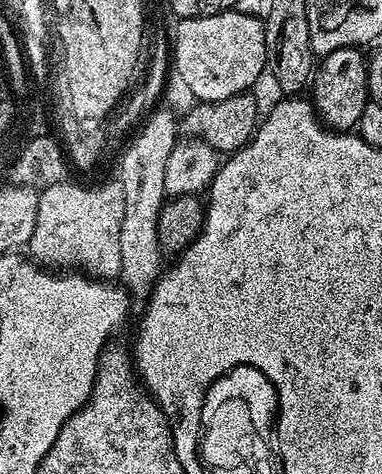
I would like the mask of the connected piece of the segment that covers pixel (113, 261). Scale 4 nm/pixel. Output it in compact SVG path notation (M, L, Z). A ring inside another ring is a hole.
M70 181L47 186L39 193L37 218L27 244L28 254L34 260L51 267L78 269L101 279L116 278L120 269L120 231L124 213L124 192L118 181L93 187Z

